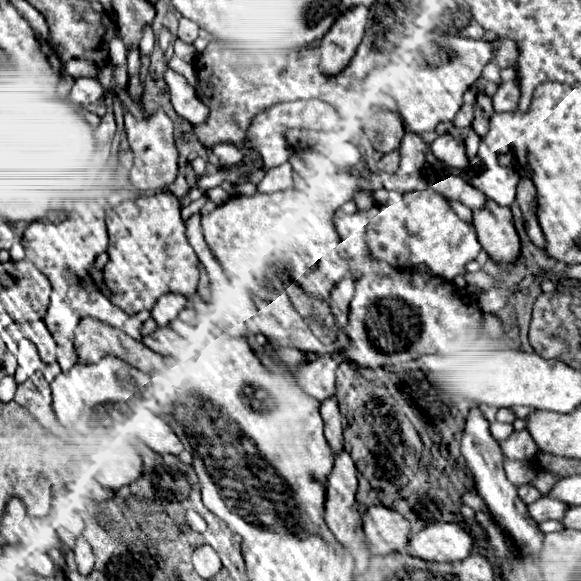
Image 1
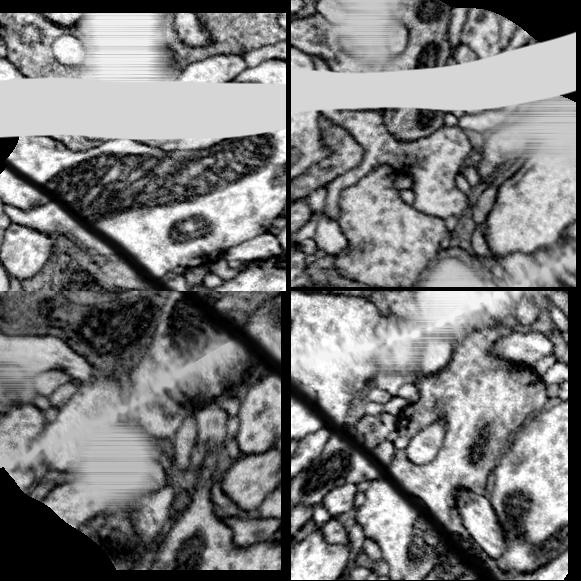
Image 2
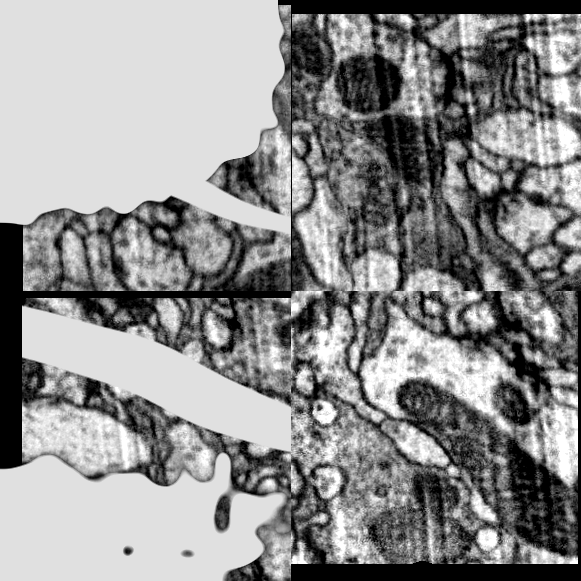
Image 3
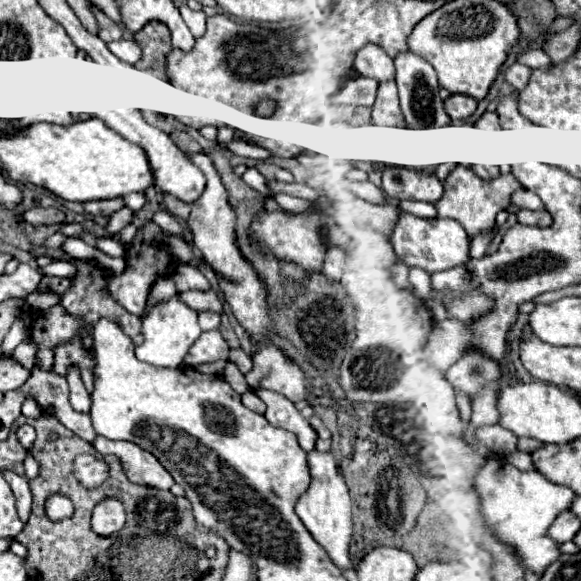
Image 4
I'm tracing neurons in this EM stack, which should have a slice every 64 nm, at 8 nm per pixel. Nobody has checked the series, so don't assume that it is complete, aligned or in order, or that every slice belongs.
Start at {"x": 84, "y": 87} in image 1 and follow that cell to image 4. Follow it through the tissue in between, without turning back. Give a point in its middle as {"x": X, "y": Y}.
{"x": 128, "y": 51}

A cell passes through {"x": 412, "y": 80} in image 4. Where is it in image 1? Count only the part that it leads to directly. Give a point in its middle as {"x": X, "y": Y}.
{"x": 419, "y": 172}

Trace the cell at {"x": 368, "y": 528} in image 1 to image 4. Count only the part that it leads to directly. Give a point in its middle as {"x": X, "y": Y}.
{"x": 386, "y": 573}

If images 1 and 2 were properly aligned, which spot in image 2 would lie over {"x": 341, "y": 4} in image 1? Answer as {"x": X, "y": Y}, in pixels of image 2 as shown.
{"x": 505, "y": 539}

